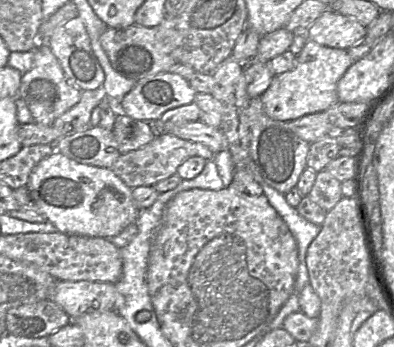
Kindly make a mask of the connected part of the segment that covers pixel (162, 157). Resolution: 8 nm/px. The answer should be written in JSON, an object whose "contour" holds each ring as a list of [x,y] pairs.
{"contour":[[[157,133],[156,137],[142,148],[120,155],[110,169],[130,188],[154,186],[157,182],[175,175],[178,167],[194,156],[211,160],[215,154],[202,143],[184,140],[170,133]]]}

